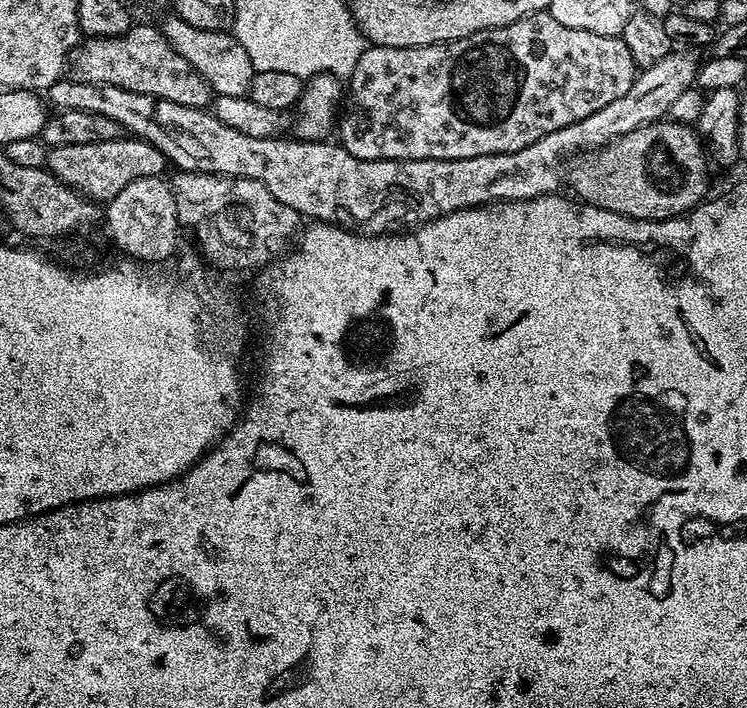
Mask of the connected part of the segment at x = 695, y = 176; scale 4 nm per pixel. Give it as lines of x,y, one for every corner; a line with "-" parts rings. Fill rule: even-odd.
667,118
654,120
638,130
630,130
630,134
622,134
609,144
603,144
601,148
577,152
567,161
566,184
577,192
575,195
584,204
593,204
596,208
635,220
669,220
672,216
682,216
689,212
709,195
709,157
706,155
705,145
703,148
700,143
702,140
695,127

